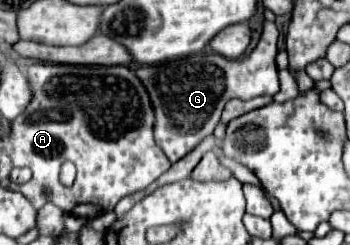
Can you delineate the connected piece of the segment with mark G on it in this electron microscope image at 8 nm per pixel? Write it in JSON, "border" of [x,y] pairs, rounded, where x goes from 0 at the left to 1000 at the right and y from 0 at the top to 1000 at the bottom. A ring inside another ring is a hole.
{"border":[[[760,86],[737,192],[697,241],[651,249],[606,208],[589,208],[526,241],[400,273],[389,290],[406,339],[417,339],[417,363],[429,371],[440,420],[440,567],[491,665],[520,649],[566,584],[577,584],[583,559],[611,543],[646,412],[669,396],[720,404],[737,388],[783,388],[800,363],[789,282],[789,167],[794,118],[783,94]]]}

